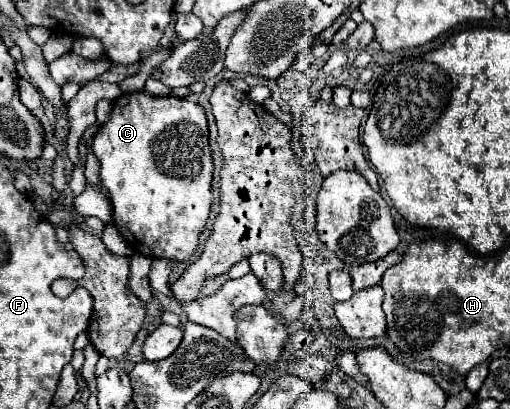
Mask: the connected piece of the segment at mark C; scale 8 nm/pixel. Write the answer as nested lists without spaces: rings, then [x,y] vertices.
[[[145,91],[123,93],[113,103],[109,121],[93,137],[91,149],[101,161],[101,183],[109,191],[113,221],[135,253],[189,261],[211,211],[213,161],[207,141],[207,119],[199,103],[179,97],[153,97]]]

